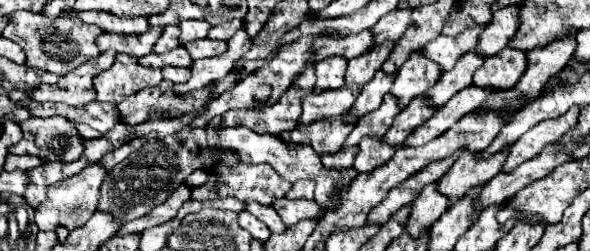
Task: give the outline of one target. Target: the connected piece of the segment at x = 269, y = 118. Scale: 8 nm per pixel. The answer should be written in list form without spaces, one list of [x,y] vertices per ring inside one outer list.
[[[307,64],[305,70],[293,80],[293,84],[283,92],[277,104],[259,106],[249,110],[229,110],[221,118],[217,116],[213,126],[247,126],[257,132],[273,132],[279,136],[285,130],[297,126],[301,116],[301,96],[311,94],[315,88],[315,68]]]

